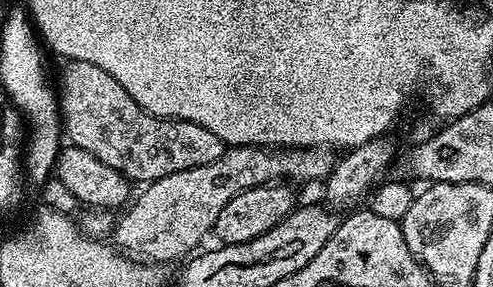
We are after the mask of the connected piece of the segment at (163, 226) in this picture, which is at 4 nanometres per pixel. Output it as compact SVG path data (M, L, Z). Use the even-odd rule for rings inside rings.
M261 145L224 148L221 159L213 163L189 167L189 171L177 171L174 175L165 175L165 179L150 182L144 188L147 190L126 206L127 214L114 222L114 244L134 261L168 263L178 257L186 258L202 246L199 244L203 236L214 230L217 215L221 215L221 207L229 199L258 185L322 182L331 174L333 157L330 155L327 149L269 149Z

